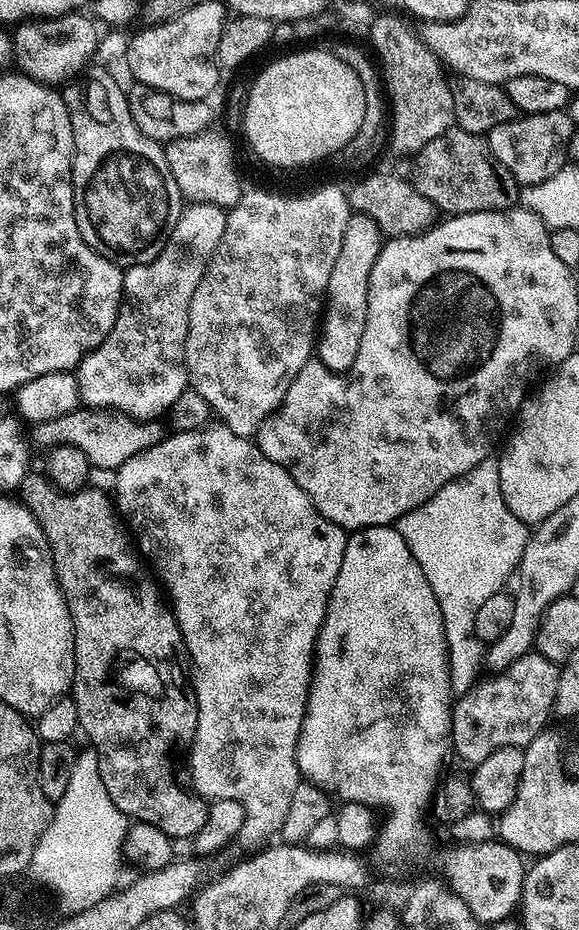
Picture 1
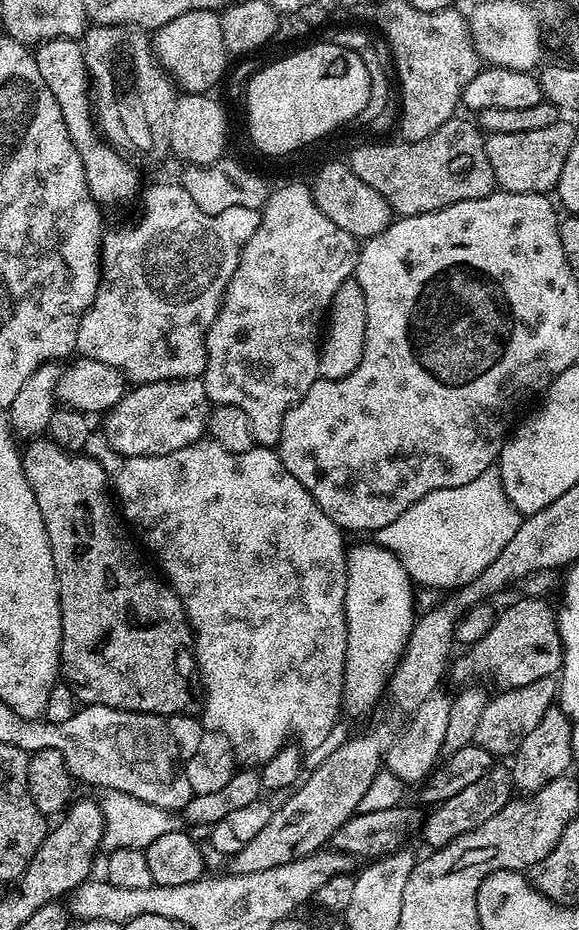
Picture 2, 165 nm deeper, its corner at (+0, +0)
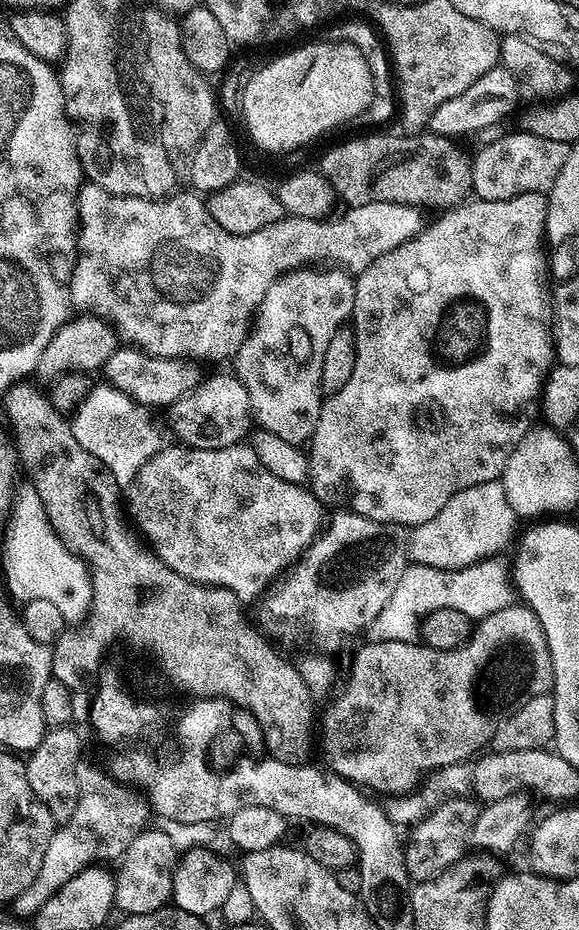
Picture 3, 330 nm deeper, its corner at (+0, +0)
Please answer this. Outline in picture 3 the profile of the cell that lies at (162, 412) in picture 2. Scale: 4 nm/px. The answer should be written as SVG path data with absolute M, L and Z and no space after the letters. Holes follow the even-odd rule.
M212 376L203 381L199 388L175 400L167 409L168 420L172 423L172 432L177 436L181 445L189 448L228 448L231 444L241 443L248 432L248 427L253 427L252 403L246 394L246 386L235 378L227 380L224 376Z

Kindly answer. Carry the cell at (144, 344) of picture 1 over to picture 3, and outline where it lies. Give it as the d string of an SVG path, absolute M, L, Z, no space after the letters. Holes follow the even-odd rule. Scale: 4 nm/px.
M91 182L81 183L80 191L76 197L76 215L78 217L78 235L76 238L76 265L72 267L72 281L70 282L70 294L73 305L85 313L100 316L108 321L116 330L116 335L125 345L138 348L142 352L148 352L152 356L168 358L191 358L197 362L204 362L207 356L231 357L241 342L248 337L248 330L260 307L262 298L266 298L266 290L279 276L285 272L303 269L305 266L339 266L352 274L359 274L366 270L382 254L402 246L408 240L412 240L426 227L425 213L421 209L409 204L395 204L394 202L370 202L358 204L347 209L345 216L329 215L323 220L318 218L302 218L301 216L285 215L284 219L276 220L257 232L242 234L230 234L230 230L222 230L218 222L208 213L207 203L199 195L191 191L169 194L163 198L149 198L146 196L116 196L108 192L102 186Z

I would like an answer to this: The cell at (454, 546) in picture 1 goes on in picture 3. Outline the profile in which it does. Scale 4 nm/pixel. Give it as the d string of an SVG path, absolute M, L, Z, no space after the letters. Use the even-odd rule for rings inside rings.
M499 479L470 486L449 497L433 517L415 525L406 536L409 561L428 567L459 569L495 557L507 546L518 523L516 511L506 502Z

